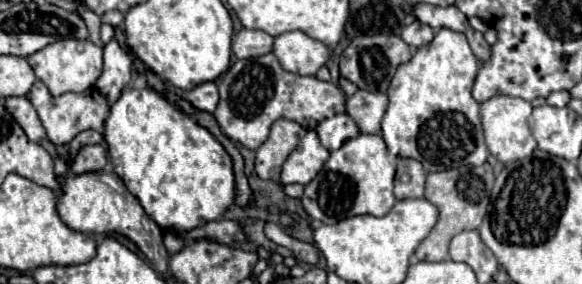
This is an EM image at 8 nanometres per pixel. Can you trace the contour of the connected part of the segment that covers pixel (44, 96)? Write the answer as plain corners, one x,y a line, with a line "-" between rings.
36,81
34,87
28,93
28,99
36,107
36,111
40,115
40,121
44,123
44,127
48,131
48,139
54,145
70,143
84,129
94,129
94,131
102,133
104,131
104,121
110,113
110,105
108,105
106,97
96,87
90,87
84,93
64,93
60,97
54,97
54,95
50,95
48,87
42,81

